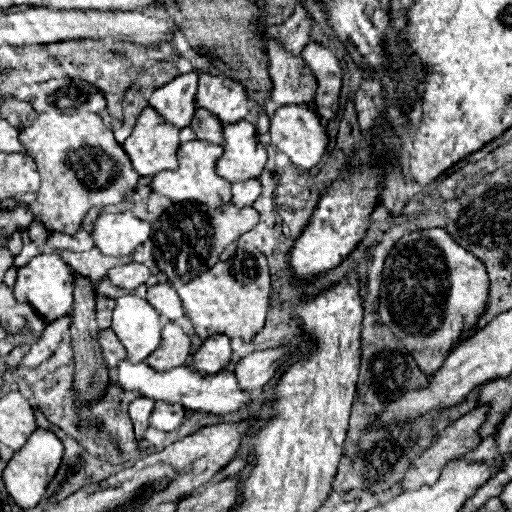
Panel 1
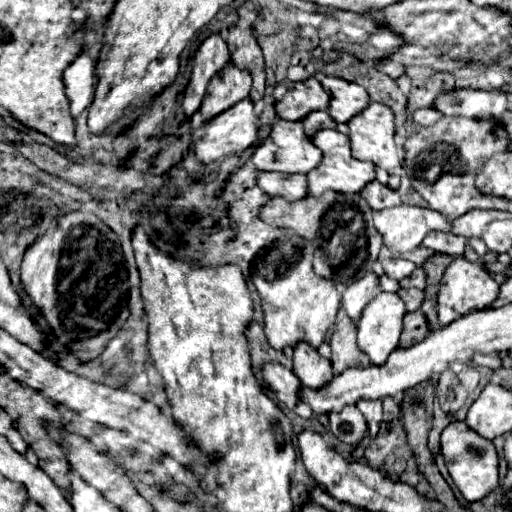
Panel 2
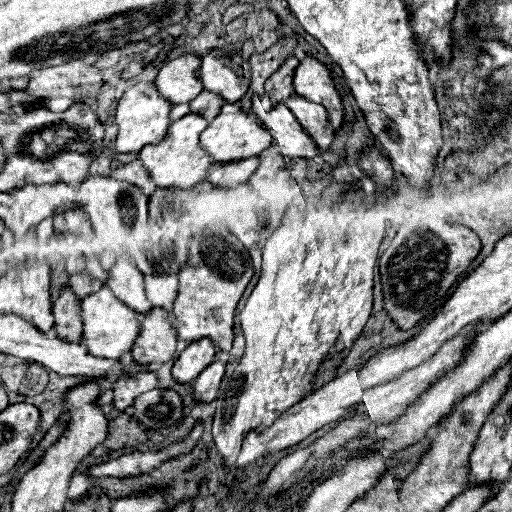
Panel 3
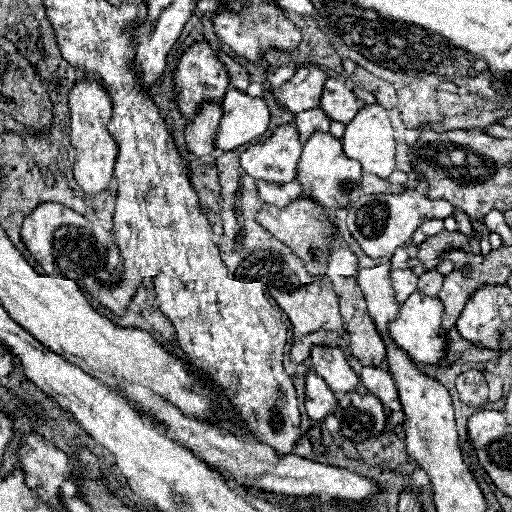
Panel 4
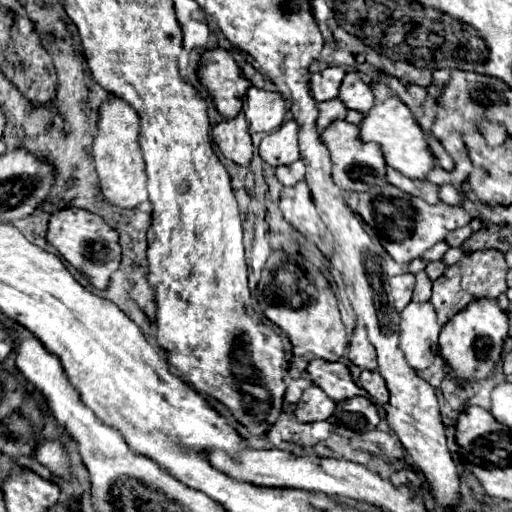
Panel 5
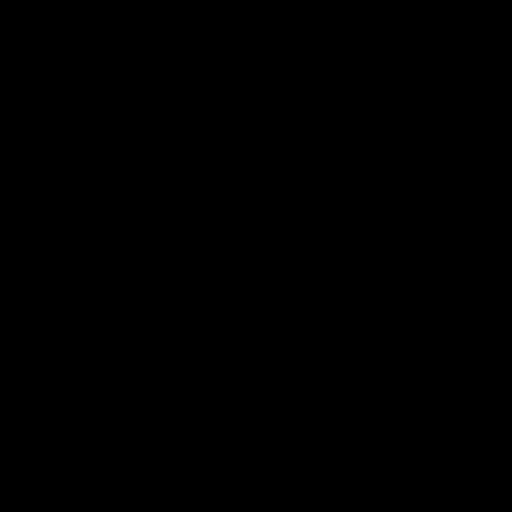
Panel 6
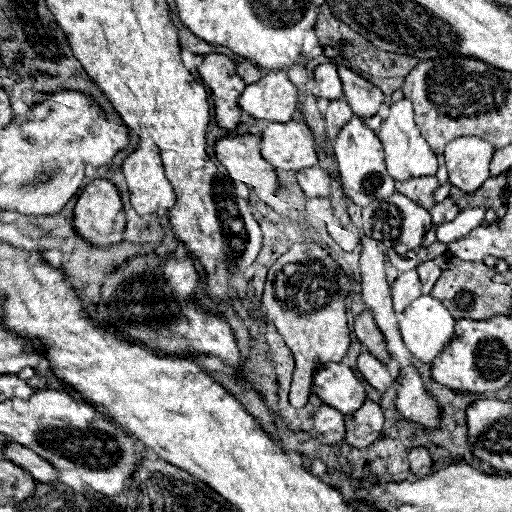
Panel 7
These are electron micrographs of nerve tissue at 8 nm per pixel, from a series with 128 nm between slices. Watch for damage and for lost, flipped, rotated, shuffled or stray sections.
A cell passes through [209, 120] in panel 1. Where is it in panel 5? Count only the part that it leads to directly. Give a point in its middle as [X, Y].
[332, 110]

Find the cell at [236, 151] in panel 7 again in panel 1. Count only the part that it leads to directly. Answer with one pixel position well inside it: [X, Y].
[292, 83]

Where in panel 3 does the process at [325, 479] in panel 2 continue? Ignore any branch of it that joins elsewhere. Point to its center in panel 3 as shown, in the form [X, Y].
[140, 463]

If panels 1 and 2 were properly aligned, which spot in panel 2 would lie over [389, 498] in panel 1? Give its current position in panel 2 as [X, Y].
[125, 495]

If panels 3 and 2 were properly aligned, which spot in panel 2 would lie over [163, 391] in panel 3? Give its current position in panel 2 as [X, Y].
[344, 404]

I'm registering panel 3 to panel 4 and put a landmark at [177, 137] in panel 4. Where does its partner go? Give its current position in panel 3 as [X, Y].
[339, 145]

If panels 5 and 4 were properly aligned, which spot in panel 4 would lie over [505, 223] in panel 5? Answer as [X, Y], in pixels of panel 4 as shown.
[478, 210]

